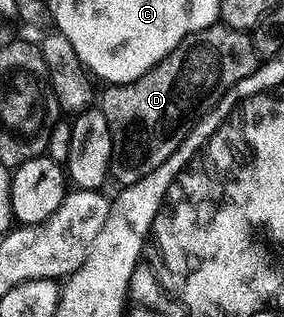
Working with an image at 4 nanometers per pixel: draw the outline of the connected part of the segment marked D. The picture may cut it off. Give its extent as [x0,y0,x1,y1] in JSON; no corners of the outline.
[99,21,259,185]

